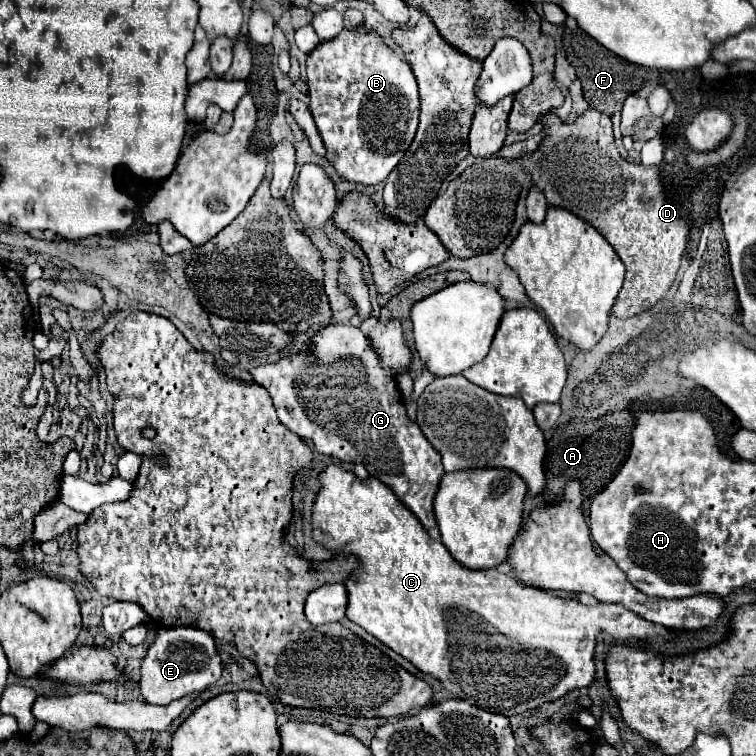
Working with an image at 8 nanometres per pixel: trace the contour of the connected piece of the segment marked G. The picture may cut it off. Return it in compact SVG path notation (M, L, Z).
M327 325L313 333L313 339L309 343L313 345L291 359L281 359L277 363L267 363L251 369L253 379L269 391L279 421L295 435L309 439L321 455L333 455L345 463L363 463L369 475L389 485L395 495L419 517L429 537L439 539L433 499L445 473L441 465L441 455L429 445L419 425L407 417L401 393L395 385L395 377L389 371L381 369L379 357L375 355L367 335L359 327Z

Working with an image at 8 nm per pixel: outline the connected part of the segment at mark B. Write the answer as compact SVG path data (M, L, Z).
M341 31L339 37L317 45L307 55L307 85L311 113L327 151L325 159L335 167L337 175L361 185L385 181L409 149L419 123L417 81L407 61L401 61L375 33Z

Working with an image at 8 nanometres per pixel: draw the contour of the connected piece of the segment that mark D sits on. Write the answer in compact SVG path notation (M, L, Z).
M593 109L585 111L581 117L577 117L575 123L561 123L561 119L553 113L541 115L541 121L545 125L547 137L541 141L537 151L527 153L517 161L507 161L503 157L477 159L457 179L449 183L447 191L441 197L437 197L431 203L425 215L425 225L441 239L447 251L459 259L469 259L481 253L489 253L507 237L509 229L503 225L503 221L515 215L515 203L521 189L523 187L529 189L537 185L545 191L549 205L569 209L571 213L577 213L581 219L591 223L613 245L613 249L625 263L627 273L625 273L623 287L611 309L613 315L619 319L625 319L655 307L657 301L665 297L665 293L675 281L675 275L681 265L681 257L687 251L689 229L693 229L693 223L707 225L719 219L717 205L727 177L687 177L685 175L687 161L673 161L673 163L665 161L657 167L645 167L642 164L625 161L619 155L617 145L613 147L611 117L601 111L593 111Z

